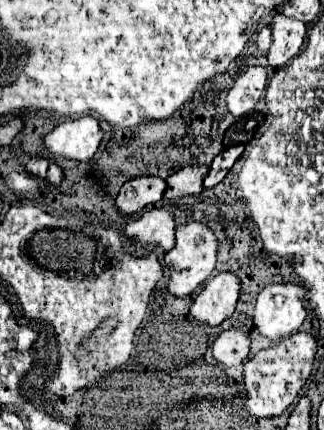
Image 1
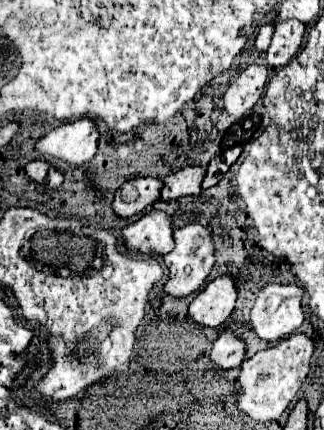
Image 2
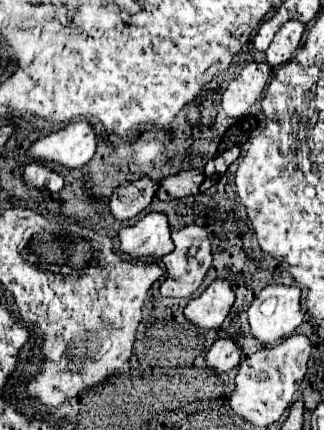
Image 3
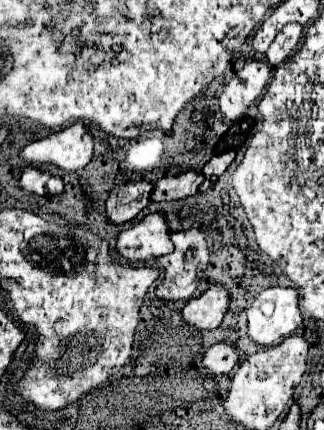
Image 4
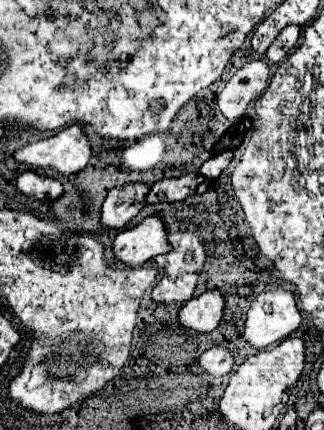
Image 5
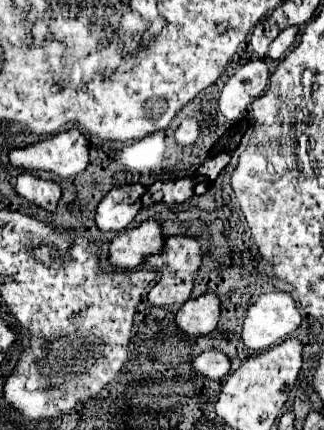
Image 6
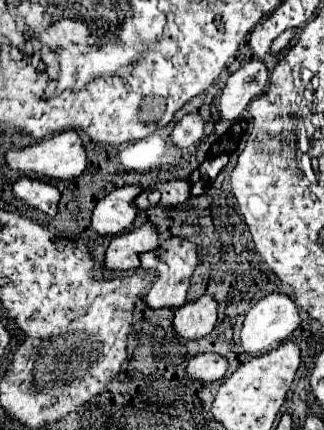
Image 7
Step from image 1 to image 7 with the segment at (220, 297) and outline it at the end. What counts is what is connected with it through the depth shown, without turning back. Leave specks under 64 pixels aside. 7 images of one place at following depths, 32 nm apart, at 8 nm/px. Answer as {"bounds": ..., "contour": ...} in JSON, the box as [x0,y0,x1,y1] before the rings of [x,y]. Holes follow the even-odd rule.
{"bounds":[174,294,218,340],"contour":[[[210,294],[200,296],[198,300],[186,302],[182,308],[178,308],[174,316],[174,332],[178,334],[178,338],[198,340],[210,334],[218,320],[216,308],[218,308],[218,302]]]}

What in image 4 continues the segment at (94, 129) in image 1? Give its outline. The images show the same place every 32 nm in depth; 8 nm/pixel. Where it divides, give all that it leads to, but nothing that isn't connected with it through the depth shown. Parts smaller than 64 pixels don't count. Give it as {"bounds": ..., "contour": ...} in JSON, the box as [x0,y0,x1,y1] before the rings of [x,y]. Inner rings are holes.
{"bounds":[22,124,94,170],"contour":[[[72,124],[54,132],[42,140],[28,144],[22,150],[22,158],[28,164],[44,166],[54,164],[62,170],[82,170],[94,154],[94,138],[86,124]]]}

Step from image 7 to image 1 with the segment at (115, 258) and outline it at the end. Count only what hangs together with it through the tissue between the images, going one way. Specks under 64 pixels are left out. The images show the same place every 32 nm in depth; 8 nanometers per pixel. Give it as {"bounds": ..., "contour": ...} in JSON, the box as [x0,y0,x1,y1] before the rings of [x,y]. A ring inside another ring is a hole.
{"bounds":[124,208,176,252],"contour":[[[164,208],[146,210],[140,218],[128,222],[124,232],[136,244],[162,246],[162,250],[168,252],[174,248],[174,240],[176,240],[174,238],[174,232],[176,232],[174,214]]]}

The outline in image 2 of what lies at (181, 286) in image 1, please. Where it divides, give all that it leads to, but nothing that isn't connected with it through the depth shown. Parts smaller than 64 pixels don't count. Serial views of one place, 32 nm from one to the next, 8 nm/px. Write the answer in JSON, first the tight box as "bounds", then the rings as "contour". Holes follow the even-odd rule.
{"bounds":[164,224,216,298],"contour":[[[188,224],[188,226],[176,228],[174,238],[176,238],[176,248],[164,256],[164,262],[170,270],[170,278],[164,286],[164,290],[170,296],[184,298],[184,296],[190,296],[192,292],[196,292],[204,284],[204,280],[208,278],[208,274],[214,266],[214,250],[216,248],[212,242],[212,232],[200,224]]]}

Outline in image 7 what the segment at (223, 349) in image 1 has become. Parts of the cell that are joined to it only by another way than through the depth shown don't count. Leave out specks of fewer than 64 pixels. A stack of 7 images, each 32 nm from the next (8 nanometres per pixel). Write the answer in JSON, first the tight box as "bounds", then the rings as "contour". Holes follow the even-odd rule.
{"bounds":[188,352,228,382],"contour":[[[206,352],[206,354],[198,354],[194,358],[188,360],[188,376],[192,380],[202,380],[202,382],[214,382],[214,380],[222,380],[226,376],[228,370],[228,362],[224,356],[214,354],[214,352]]]}

